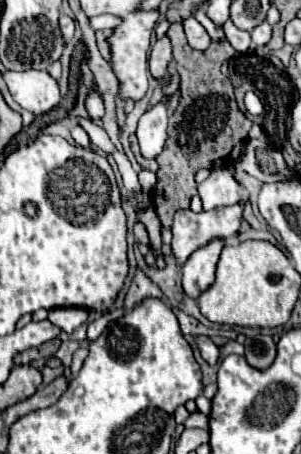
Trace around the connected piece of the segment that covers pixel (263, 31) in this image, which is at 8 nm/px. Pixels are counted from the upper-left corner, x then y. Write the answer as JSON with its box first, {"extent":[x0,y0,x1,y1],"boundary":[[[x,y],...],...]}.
{"extent":[251,22,271,46],"boundary":[[[261,22],[257,28],[251,30],[251,40],[257,44],[257,46],[265,46],[269,40],[271,40],[271,26],[269,22]]]}

